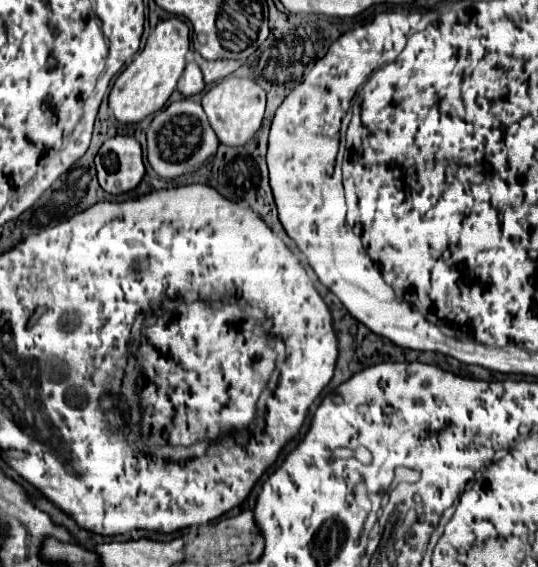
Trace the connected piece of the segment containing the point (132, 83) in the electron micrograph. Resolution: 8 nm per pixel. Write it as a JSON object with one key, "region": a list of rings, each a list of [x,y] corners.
{"region":[[[169,18],[155,26],[155,30],[147,38],[143,52],[139,52],[131,60],[131,64],[117,76],[109,92],[109,108],[119,122],[141,122],[143,118],[155,114],[165,106],[187,64],[185,56],[189,52],[189,46],[189,28],[179,18]]]}

